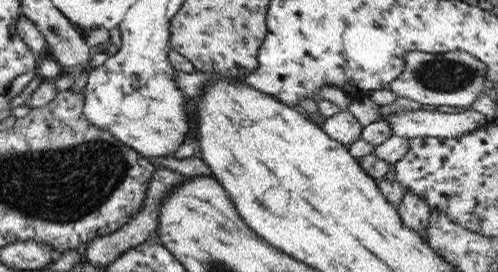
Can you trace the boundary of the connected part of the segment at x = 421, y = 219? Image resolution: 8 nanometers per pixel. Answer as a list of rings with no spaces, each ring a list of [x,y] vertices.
[[[405,190],[396,211],[400,216],[403,225],[413,229],[419,238],[425,241],[425,229],[427,229],[427,219],[429,219],[429,205],[417,194]]]

